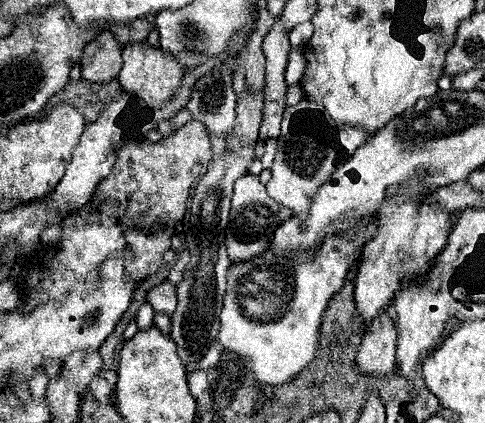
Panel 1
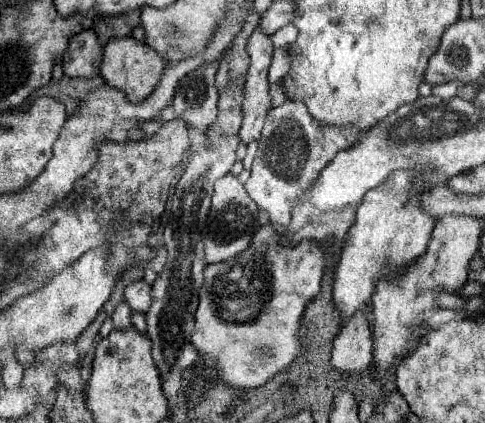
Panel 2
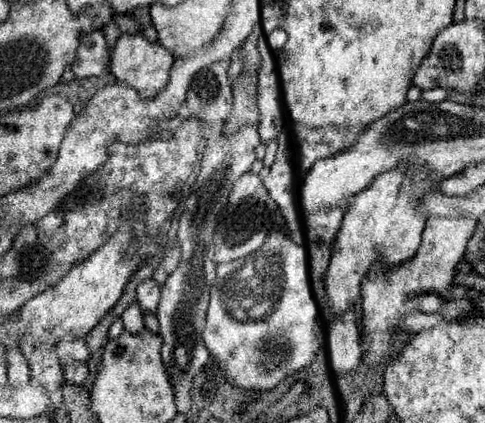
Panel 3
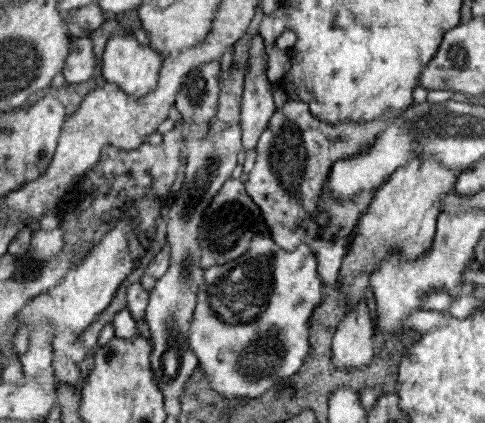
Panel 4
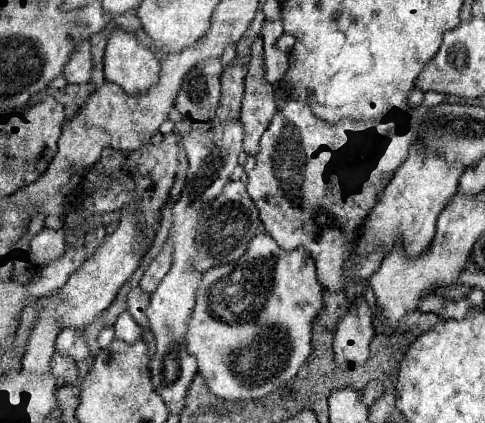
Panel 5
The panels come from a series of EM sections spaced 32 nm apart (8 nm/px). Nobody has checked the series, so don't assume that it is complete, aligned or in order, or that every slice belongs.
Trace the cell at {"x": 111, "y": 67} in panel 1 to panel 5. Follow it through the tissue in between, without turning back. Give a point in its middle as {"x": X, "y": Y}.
{"x": 78, "y": 71}

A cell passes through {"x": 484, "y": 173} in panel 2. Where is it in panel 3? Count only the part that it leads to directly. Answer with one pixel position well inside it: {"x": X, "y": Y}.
{"x": 472, "y": 179}

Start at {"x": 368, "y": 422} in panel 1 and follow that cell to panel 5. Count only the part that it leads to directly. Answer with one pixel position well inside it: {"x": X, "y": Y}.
{"x": 349, "y": 417}

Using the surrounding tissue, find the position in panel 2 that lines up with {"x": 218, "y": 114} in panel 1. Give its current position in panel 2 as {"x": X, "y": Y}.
{"x": 200, "y": 112}

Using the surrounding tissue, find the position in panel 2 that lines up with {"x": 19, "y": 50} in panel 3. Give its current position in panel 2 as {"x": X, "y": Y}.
{"x": 9, "y": 52}

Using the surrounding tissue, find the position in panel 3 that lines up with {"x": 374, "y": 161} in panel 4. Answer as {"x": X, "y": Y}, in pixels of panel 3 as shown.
{"x": 358, "y": 165}

